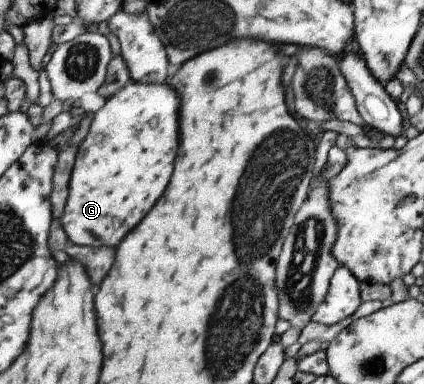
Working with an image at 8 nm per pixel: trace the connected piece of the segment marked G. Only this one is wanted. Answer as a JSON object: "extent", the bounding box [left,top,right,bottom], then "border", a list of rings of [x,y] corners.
{"extent":[61,83,180,247],"border":[[[130,83],[95,113],[88,137],[81,143],[69,183],[69,198],[61,219],[68,240],[76,245],[118,247],[138,227],[168,189],[180,147],[180,97],[166,84]]]}

